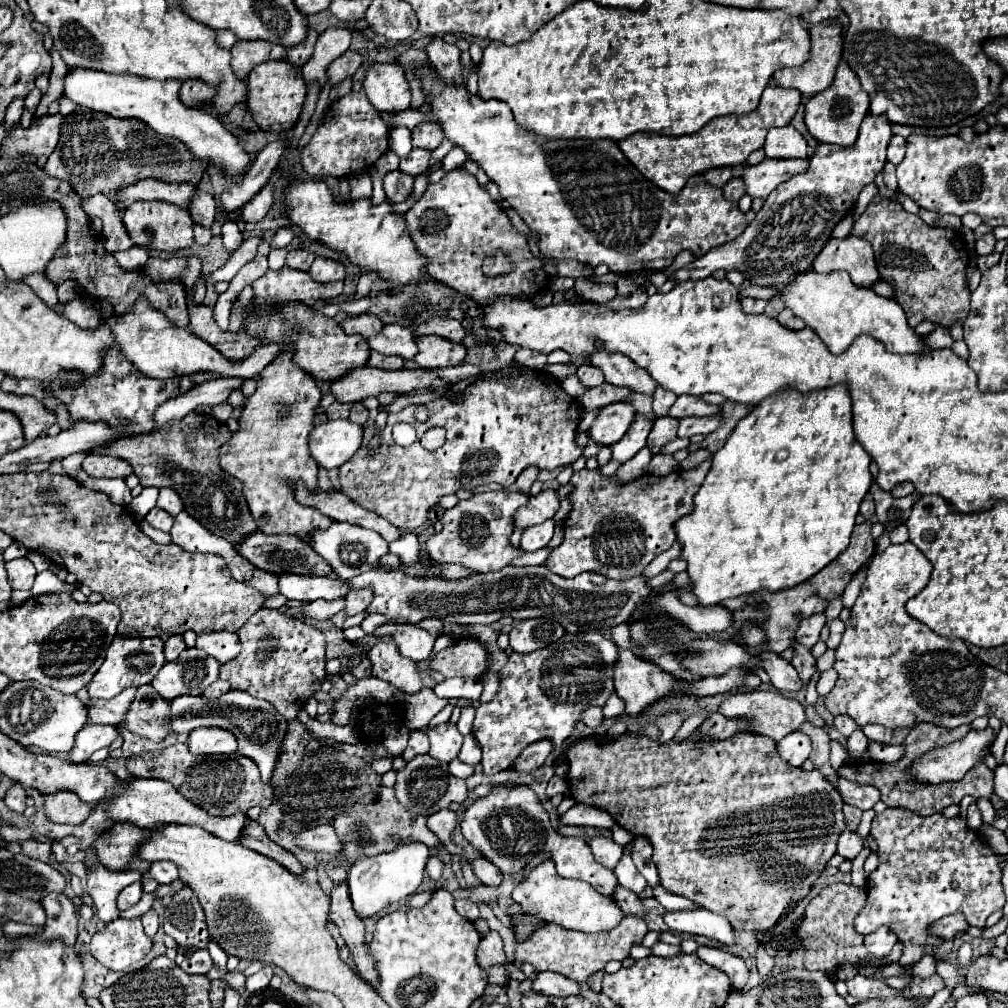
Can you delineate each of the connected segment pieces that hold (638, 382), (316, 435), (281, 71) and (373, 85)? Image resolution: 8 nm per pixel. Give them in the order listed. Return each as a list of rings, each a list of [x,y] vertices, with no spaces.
[[[601,344],[597,350],[589,356],[589,362],[599,366],[605,374],[605,382],[611,382],[615,386],[627,386],[633,392],[649,394],[653,396],[657,382],[641,368],[637,368],[627,356],[619,352],[609,352]]]
[[[329,420],[309,434],[309,450],[325,470],[343,466],[361,448],[363,428],[349,420]]]
[[[267,60],[255,66],[247,76],[247,108],[251,118],[261,130],[285,132],[291,130],[301,114],[305,102],[307,86],[301,76],[301,68],[293,66],[287,60]]]
[[[371,64],[363,78],[363,90],[379,112],[409,108],[411,90],[401,64]]]

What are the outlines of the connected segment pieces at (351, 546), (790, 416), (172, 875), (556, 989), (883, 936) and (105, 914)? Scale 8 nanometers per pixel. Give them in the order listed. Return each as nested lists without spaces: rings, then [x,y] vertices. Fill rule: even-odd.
[[[333,522],[327,530],[313,532],[311,546],[317,554],[321,554],[329,562],[329,566],[341,580],[351,580],[363,572],[379,568],[381,566],[379,560],[389,552],[387,542],[379,534],[375,534],[373,530],[367,530],[363,526],[355,526],[355,524],[347,524],[347,522]]]
[[[835,386],[827,388],[823,392],[811,392],[811,394],[799,394],[797,390],[785,390],[783,394],[777,394],[775,398],[767,398],[767,402],[761,402],[755,406],[731,432],[727,438],[725,446],[713,454],[713,464],[711,470],[701,484],[699,492],[693,496],[693,512],[679,518],[675,522],[675,534],[677,542],[681,544],[681,560],[687,562],[687,574],[691,580],[691,594],[699,600],[701,606],[711,606],[711,604],[721,604],[727,598],[735,598],[747,592],[759,592],[759,590],[769,590],[769,592],[781,592],[787,588],[793,588],[811,576],[815,576],[819,570],[823,570],[829,562],[833,562],[847,546],[851,538],[851,530],[855,526],[855,516],[859,512],[859,504],[863,496],[867,494],[873,478],[869,474],[869,464],[871,456],[863,450],[863,446],[855,440],[853,436],[853,426],[851,426],[851,398],[845,386]],[[779,450],[787,450],[785,458],[779,458]]]
[[[153,862],[149,870],[143,872],[143,880],[157,880],[159,884],[171,884],[173,880],[177,880],[177,866],[173,862]]]
[[[539,972],[533,980],[533,990],[547,996],[575,996],[579,994],[579,986],[575,980],[565,978],[557,972]]]
[[[881,926],[879,930],[875,930],[873,934],[867,934],[865,936],[865,946],[869,950],[871,956],[877,956],[877,958],[885,958],[891,954],[893,946],[897,944],[899,940],[895,938],[895,934],[891,934],[891,930],[887,930],[887,926]]]
[[[97,868],[89,872],[85,890],[93,898],[95,914],[99,916],[101,922],[111,922],[119,918],[117,896],[125,886],[137,882],[139,874],[141,872],[137,870],[107,870],[107,868]]]

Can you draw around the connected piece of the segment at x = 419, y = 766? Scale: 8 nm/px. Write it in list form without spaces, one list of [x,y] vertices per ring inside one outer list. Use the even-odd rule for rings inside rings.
[[[429,754],[415,756],[405,764],[403,770],[397,772],[397,782],[393,786],[397,794],[397,802],[403,804],[405,808],[411,808],[417,814],[431,816],[443,808],[447,808],[451,802],[463,802],[467,798],[467,786],[465,780],[459,780],[451,776],[449,768],[445,762],[437,762]]]

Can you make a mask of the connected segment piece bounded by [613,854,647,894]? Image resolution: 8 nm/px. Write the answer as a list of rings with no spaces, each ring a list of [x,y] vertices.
[[[623,854],[623,858],[619,860],[619,866],[615,866],[613,872],[615,872],[619,884],[629,888],[629,890],[633,890],[635,894],[641,894],[641,890],[647,886],[645,878],[639,874],[639,870],[635,868],[635,864],[633,864],[629,854]]]

